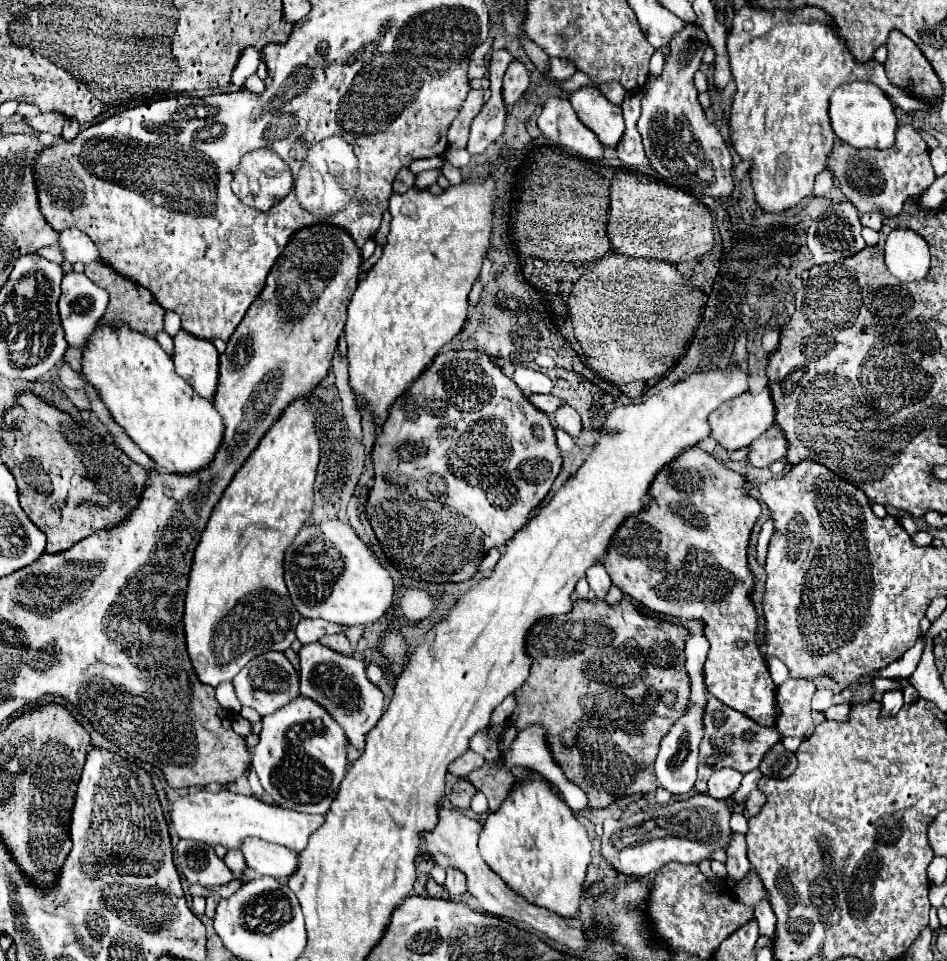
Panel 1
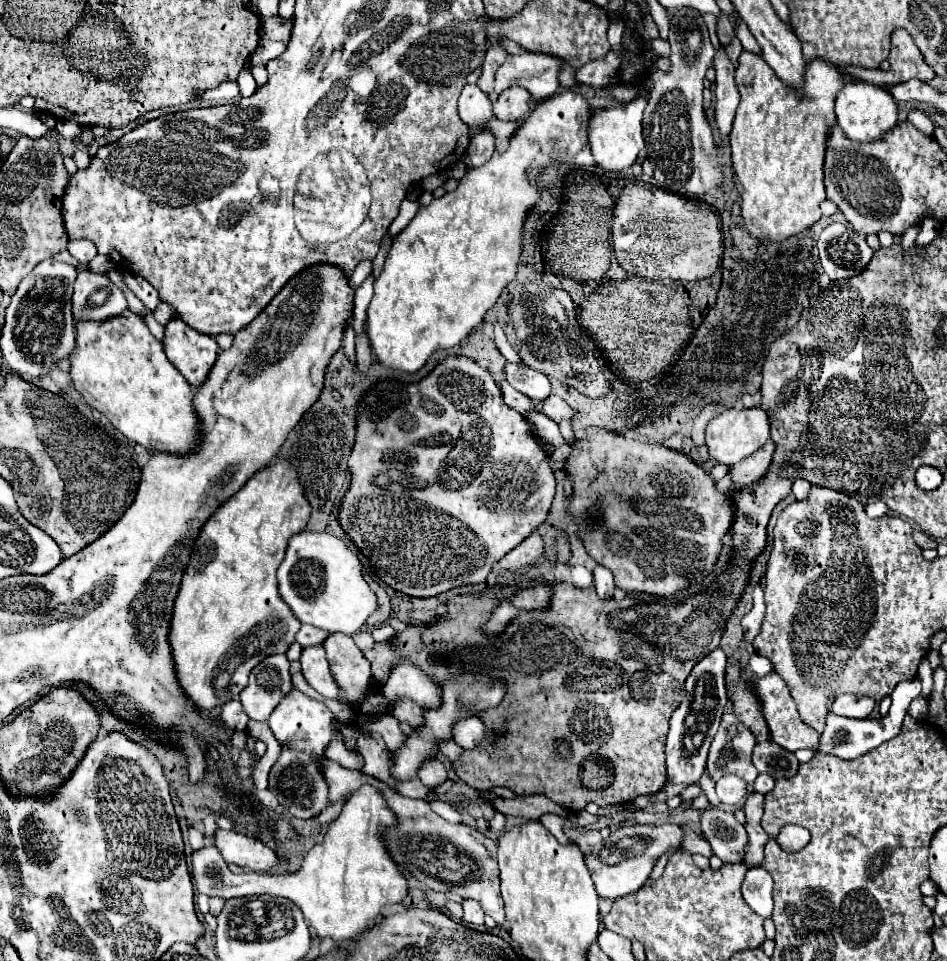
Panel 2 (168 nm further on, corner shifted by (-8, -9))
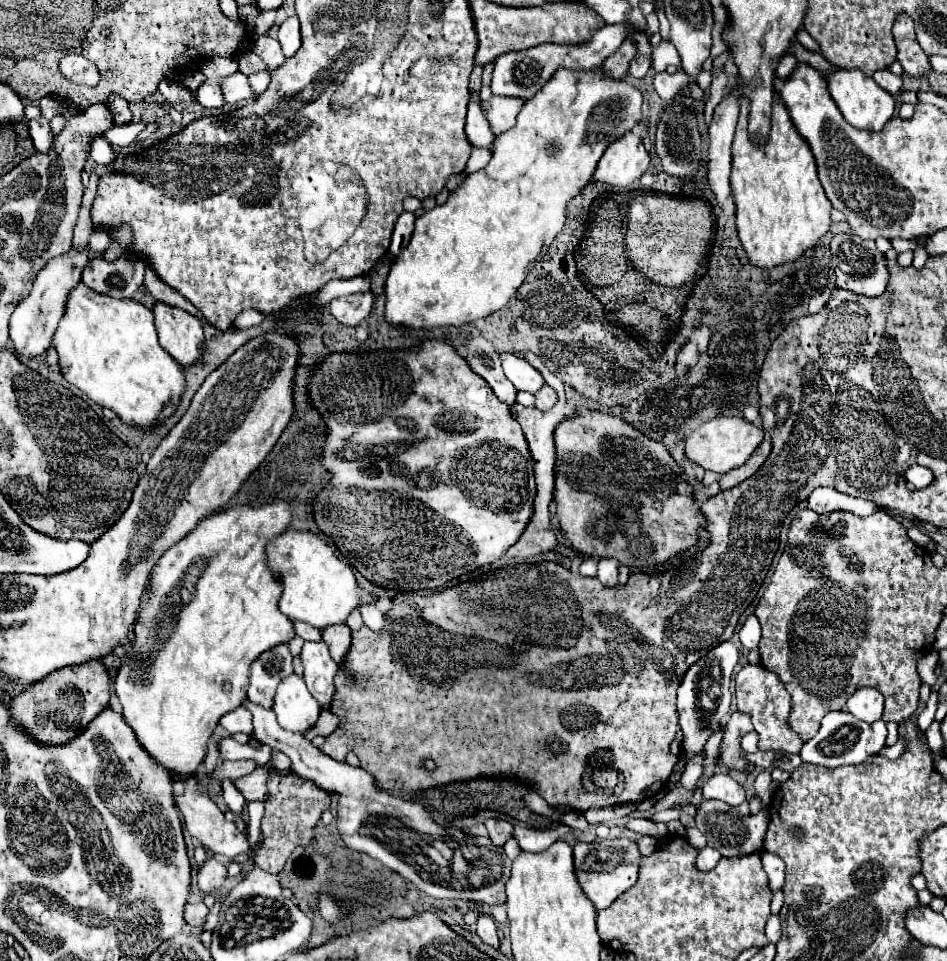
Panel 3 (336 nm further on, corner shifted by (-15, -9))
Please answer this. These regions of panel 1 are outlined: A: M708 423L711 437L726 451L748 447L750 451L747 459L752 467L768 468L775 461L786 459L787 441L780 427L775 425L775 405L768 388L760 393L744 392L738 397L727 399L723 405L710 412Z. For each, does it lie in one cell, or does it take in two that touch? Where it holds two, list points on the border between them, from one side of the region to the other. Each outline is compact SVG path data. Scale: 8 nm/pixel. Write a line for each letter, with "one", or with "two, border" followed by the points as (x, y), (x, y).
A: two, border (774, 424), (761, 435), (748, 447)

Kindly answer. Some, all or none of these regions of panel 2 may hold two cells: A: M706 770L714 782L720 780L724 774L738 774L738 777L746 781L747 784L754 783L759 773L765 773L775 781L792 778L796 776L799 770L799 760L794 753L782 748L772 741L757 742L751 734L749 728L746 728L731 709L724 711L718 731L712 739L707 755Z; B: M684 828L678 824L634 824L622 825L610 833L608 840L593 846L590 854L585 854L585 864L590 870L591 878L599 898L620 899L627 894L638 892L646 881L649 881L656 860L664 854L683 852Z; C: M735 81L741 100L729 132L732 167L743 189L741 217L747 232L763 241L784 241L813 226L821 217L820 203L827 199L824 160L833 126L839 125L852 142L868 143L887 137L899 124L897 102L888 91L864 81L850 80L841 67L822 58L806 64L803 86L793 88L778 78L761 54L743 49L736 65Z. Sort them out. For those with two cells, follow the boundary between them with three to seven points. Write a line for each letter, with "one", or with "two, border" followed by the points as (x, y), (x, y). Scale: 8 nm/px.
A: two, border (757, 742), (751, 754), (751, 761), (759, 772)
B: one
C: two, border (850, 80), (837, 92), (834, 100), (834, 113), (837, 124)

